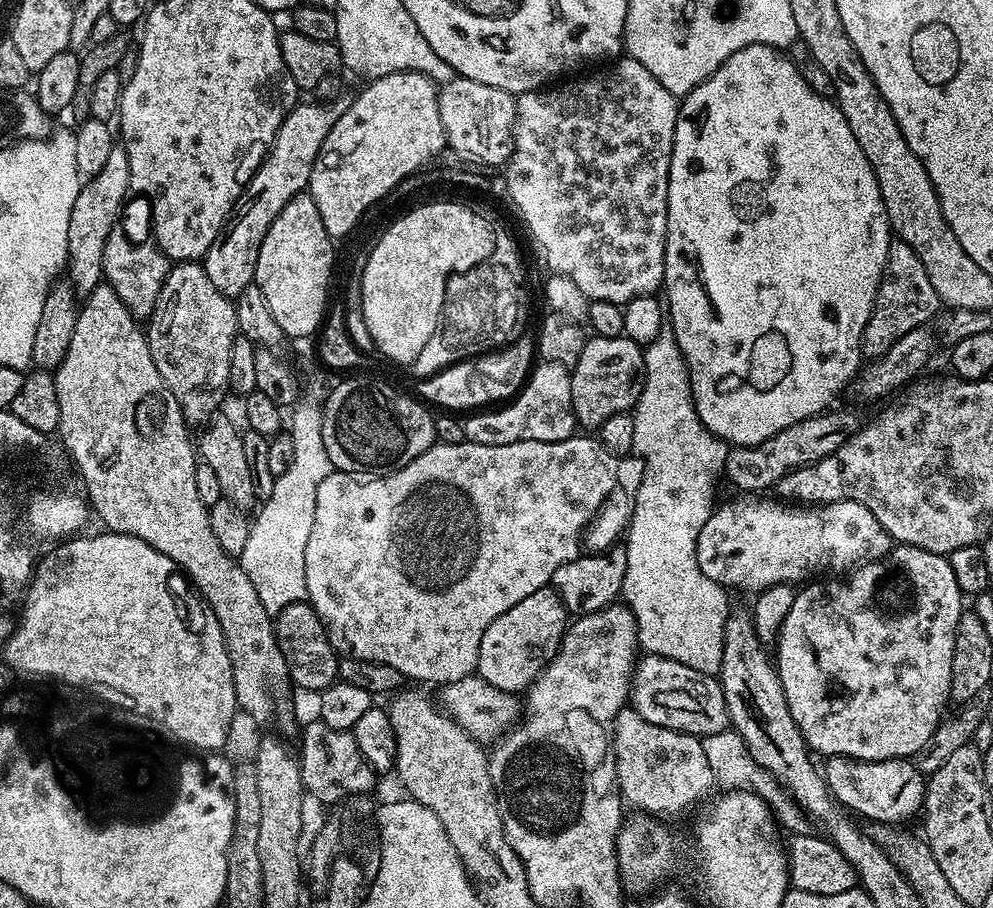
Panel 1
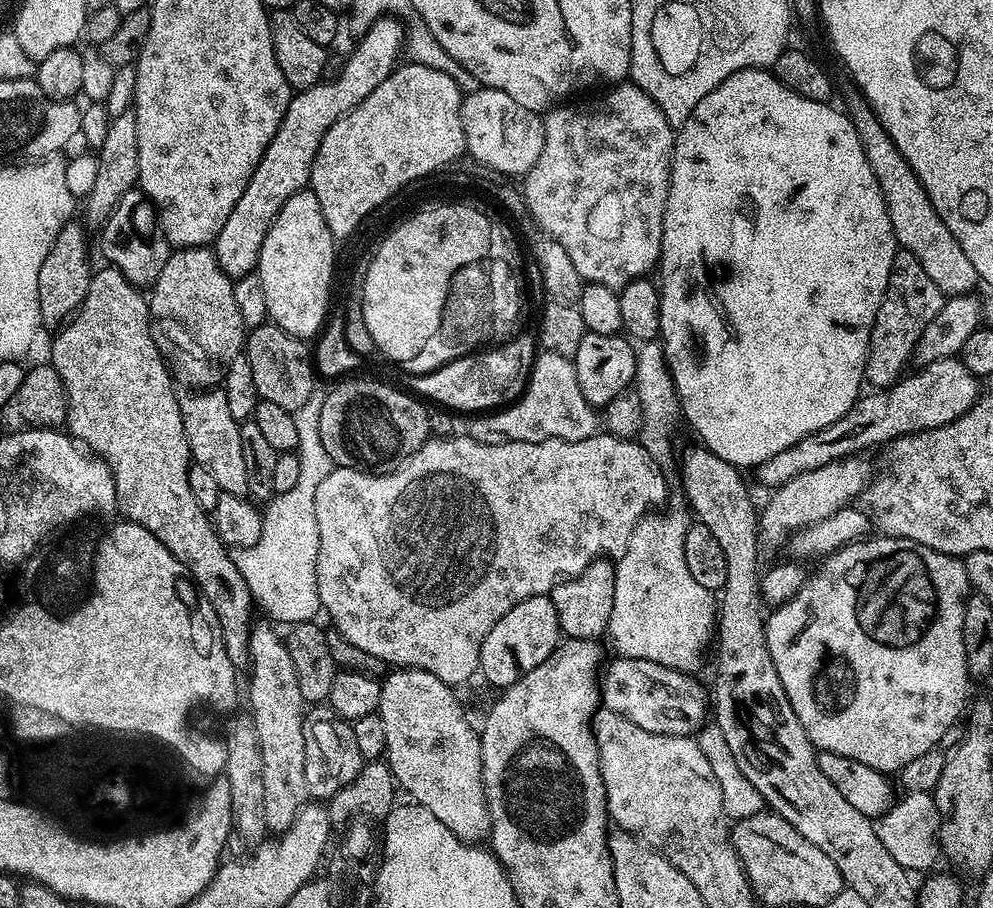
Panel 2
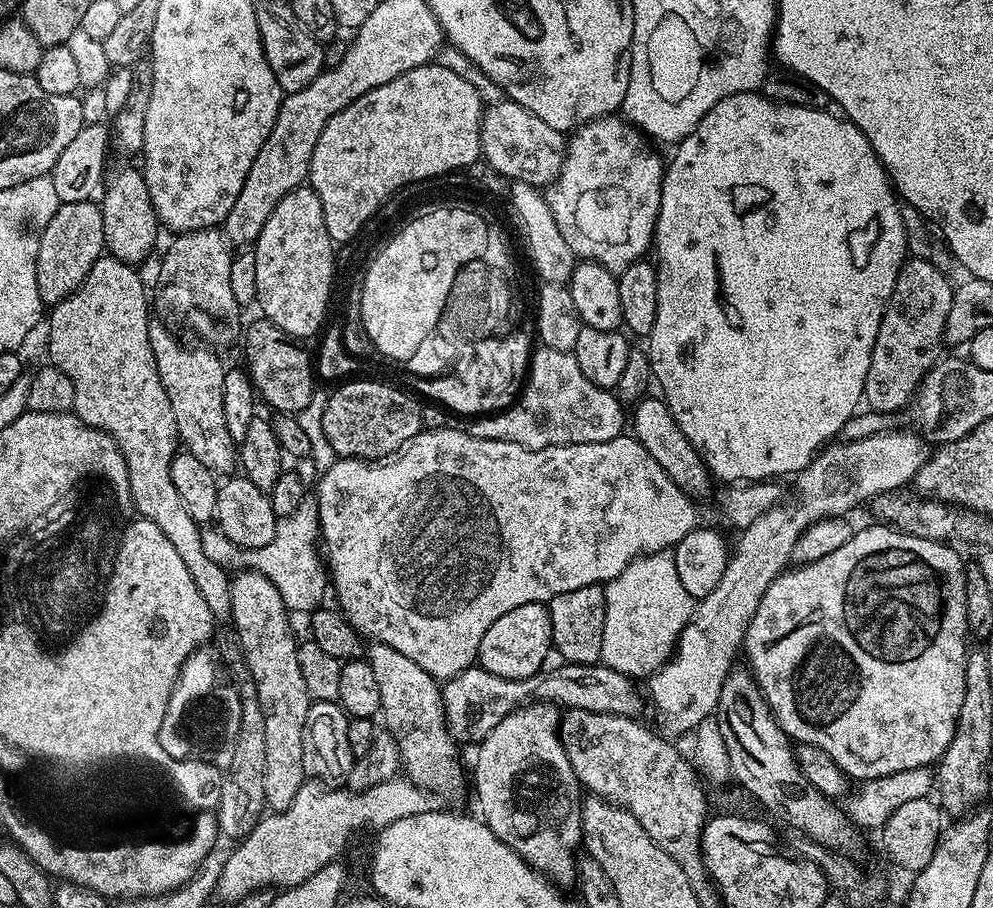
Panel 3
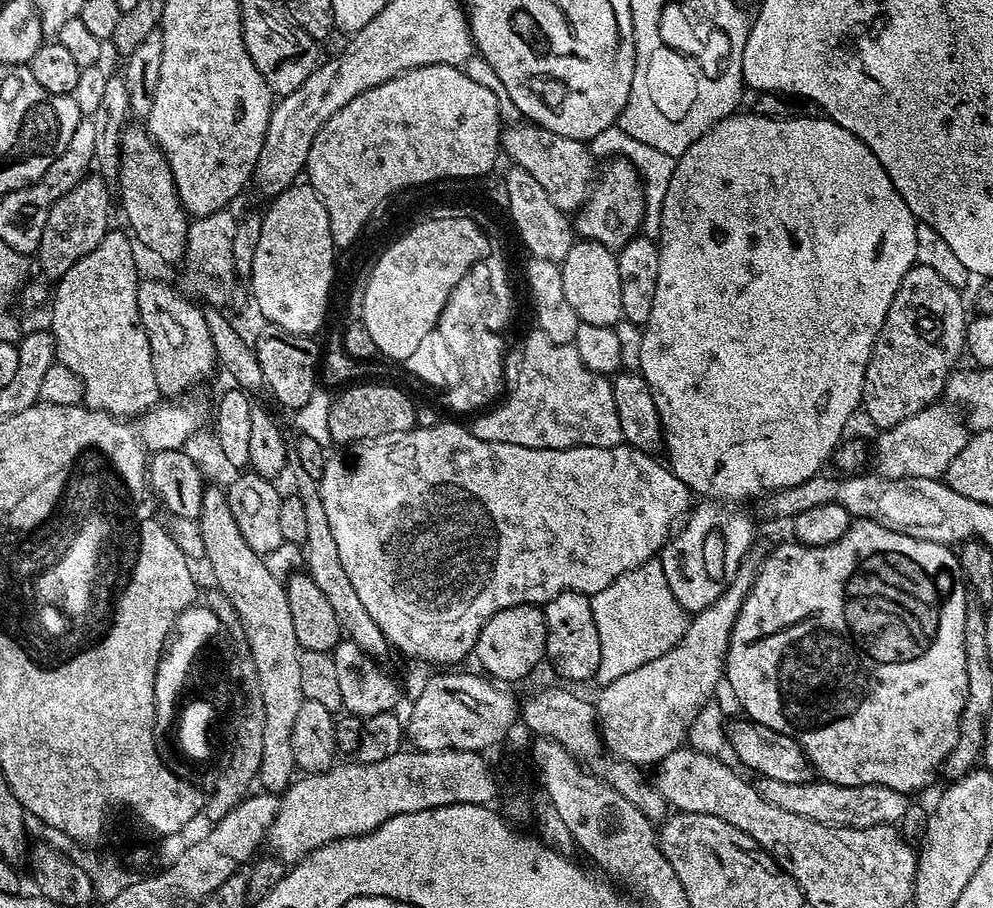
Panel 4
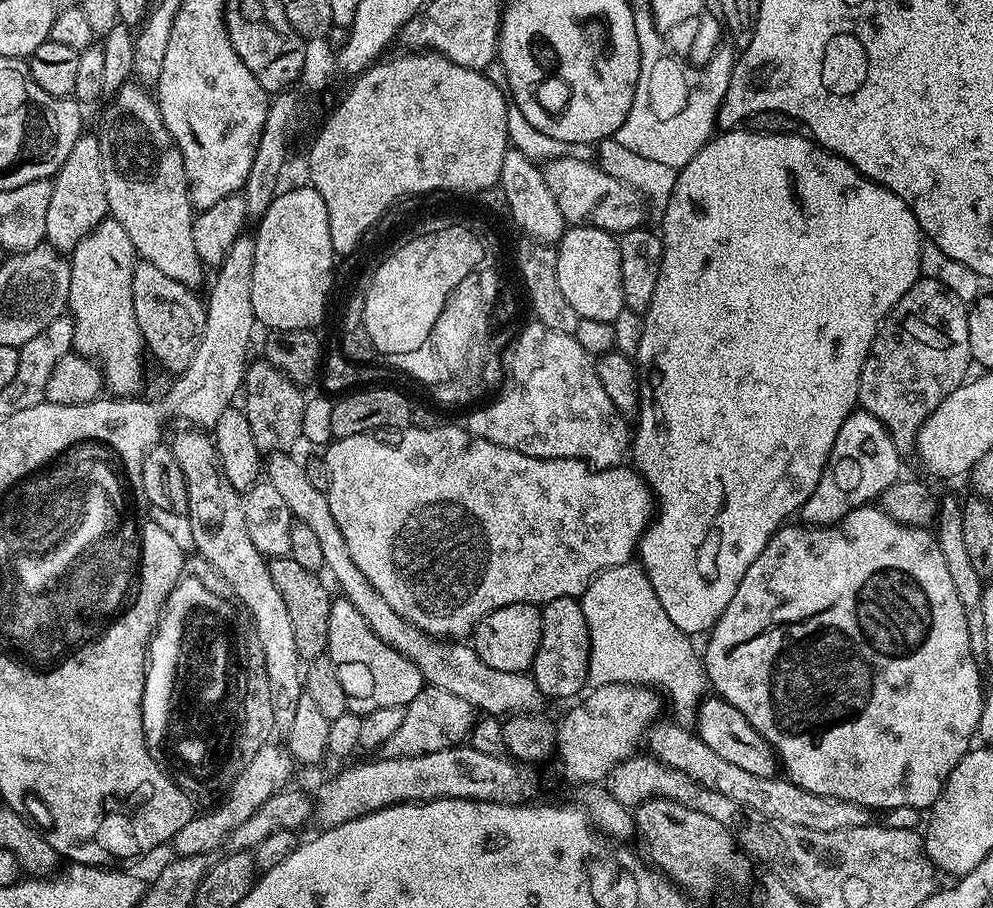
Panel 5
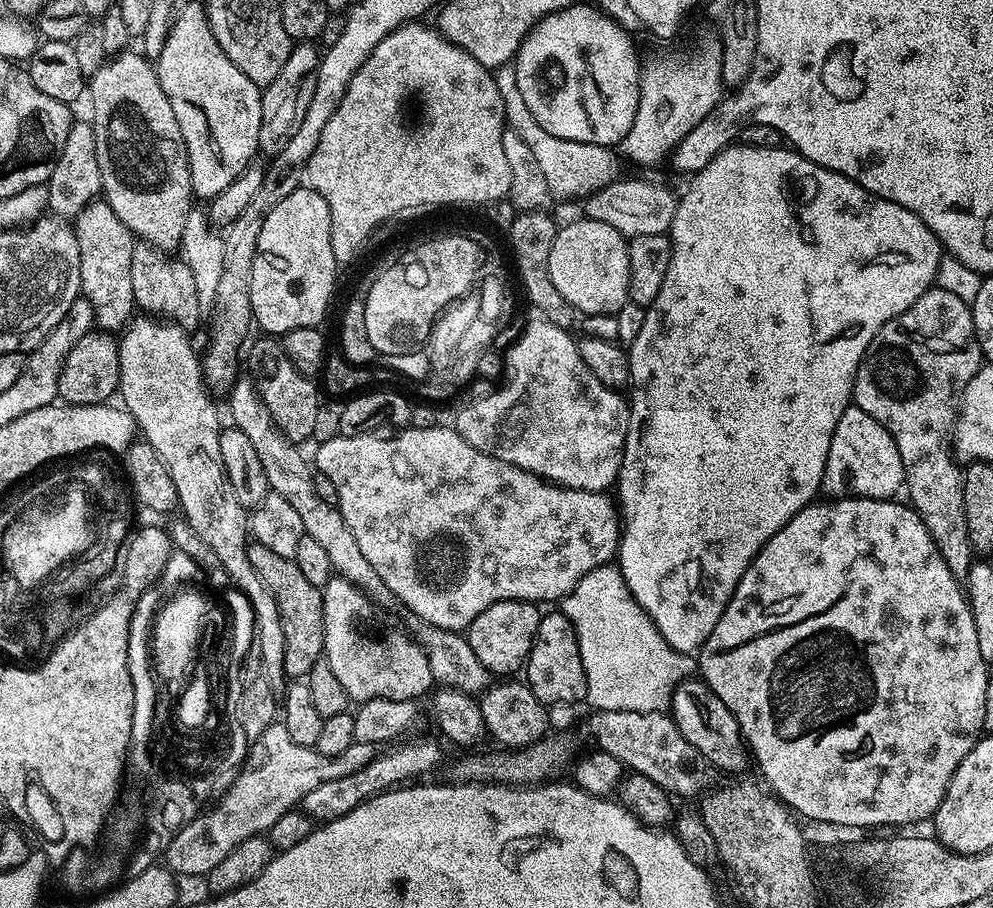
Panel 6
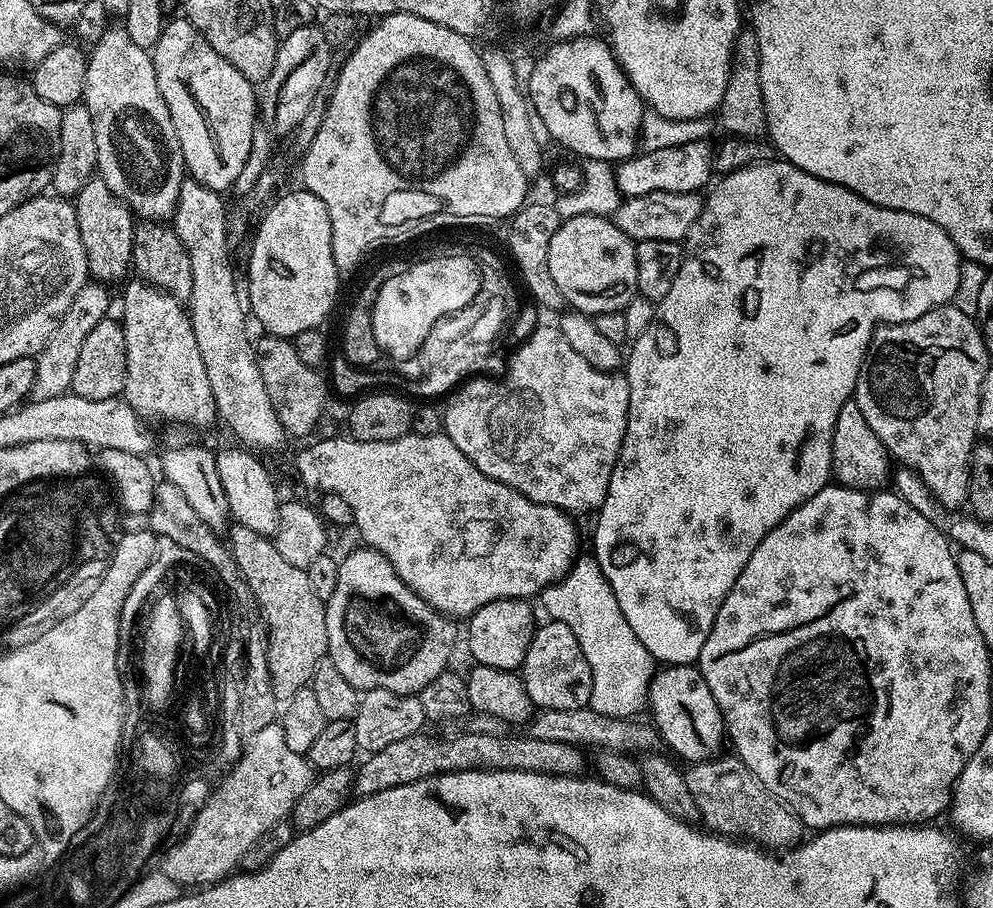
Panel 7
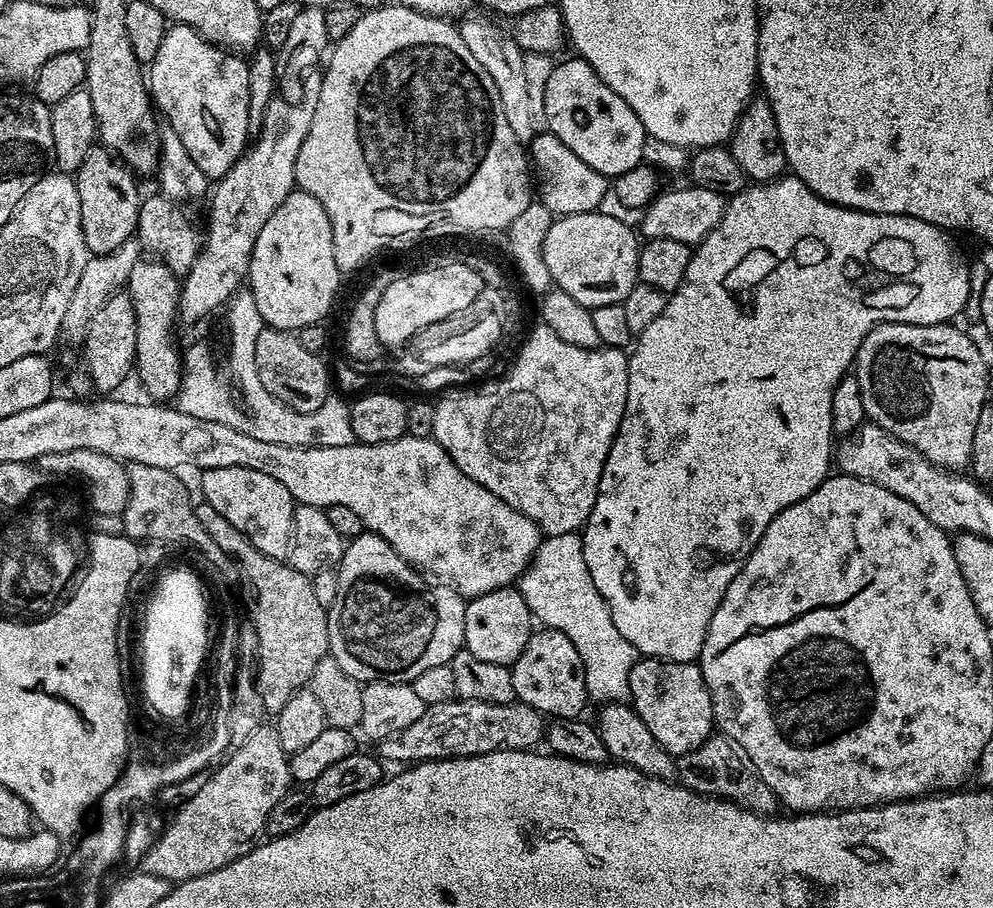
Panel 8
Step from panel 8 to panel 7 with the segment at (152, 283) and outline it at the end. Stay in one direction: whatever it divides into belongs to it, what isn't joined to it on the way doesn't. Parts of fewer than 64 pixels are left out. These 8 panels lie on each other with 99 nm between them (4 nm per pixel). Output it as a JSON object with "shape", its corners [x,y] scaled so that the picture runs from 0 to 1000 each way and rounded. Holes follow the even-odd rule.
{"shape":[[[133,306],[125,315],[123,356],[127,368],[127,425],[123,439],[150,464],[178,463],[181,467],[217,464],[218,444],[211,430],[211,416],[207,416],[207,403],[203,403],[193,350],[186,336],[147,308]]]}

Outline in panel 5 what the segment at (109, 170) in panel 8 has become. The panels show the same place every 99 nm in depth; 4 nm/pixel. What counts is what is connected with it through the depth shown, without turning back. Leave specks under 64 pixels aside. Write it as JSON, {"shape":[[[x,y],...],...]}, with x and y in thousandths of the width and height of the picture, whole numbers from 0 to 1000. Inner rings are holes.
{"shape":[[[106,240],[104,244],[70,280],[70,324],[68,325],[67,347],[73,349],[75,359],[74,384],[81,392],[95,396],[105,414],[105,421],[110,432],[117,438],[133,438],[145,423],[145,392],[147,380],[139,363],[139,350],[135,350],[135,328],[133,312],[135,297],[139,290],[136,269],[131,264],[127,253],[117,242]]]}

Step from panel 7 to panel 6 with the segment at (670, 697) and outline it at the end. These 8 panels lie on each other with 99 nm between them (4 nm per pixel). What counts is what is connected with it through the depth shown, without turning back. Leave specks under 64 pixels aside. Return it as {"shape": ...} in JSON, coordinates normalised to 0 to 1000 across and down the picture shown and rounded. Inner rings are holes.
{"shape":[[[694,747],[677,761],[675,787],[683,804],[687,804],[687,813],[691,813],[691,817],[695,817],[695,822],[699,822],[714,837],[717,845],[726,851],[745,852],[748,851],[745,849],[755,841],[753,822],[745,808],[745,801],[739,786],[731,782],[731,773],[727,773],[723,764],[714,760],[708,748]]]}

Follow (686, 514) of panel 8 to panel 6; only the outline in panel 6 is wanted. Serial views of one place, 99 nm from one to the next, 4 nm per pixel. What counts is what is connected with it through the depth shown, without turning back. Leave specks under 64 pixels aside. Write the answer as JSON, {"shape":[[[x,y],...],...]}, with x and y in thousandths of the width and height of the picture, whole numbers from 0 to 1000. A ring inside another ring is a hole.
{"shape":[[[748,156],[734,157],[733,162],[726,165],[706,189],[700,191],[696,198],[697,204],[690,209],[689,216],[687,211],[684,217],[679,244],[675,252],[677,262],[675,297],[671,297],[671,307],[667,311],[667,319],[663,319],[663,328],[659,328],[659,333],[653,336],[649,345],[647,365],[642,368],[642,372],[638,372],[638,377],[631,384],[632,398],[634,399],[634,433],[636,432],[636,436],[634,435],[632,441],[632,472],[626,496],[626,513],[618,534],[618,546],[622,552],[622,563],[626,574],[624,578],[624,601],[620,605],[619,620],[623,624],[634,654],[640,660],[642,667],[647,667],[649,675],[657,682],[659,689],[663,689],[667,703],[671,703],[671,707],[675,707],[675,711],[679,711],[679,716],[694,720],[708,714],[711,703],[715,703],[719,689],[723,689],[723,681],[727,681],[727,676],[747,637],[747,632],[751,632],[751,628],[763,610],[763,606],[767,606],[769,598],[775,593],[779,593],[779,588],[783,588],[783,584],[788,584],[788,579],[792,579],[792,575],[796,575],[796,570],[800,570],[800,566],[804,566],[804,562],[808,562],[812,556],[823,550],[830,531],[832,504],[836,500],[836,482],[840,482],[840,469],[844,469],[844,460],[848,460],[848,456],[853,452],[854,446],[859,444],[858,426],[862,420],[862,409],[870,388],[876,381],[880,368],[884,368],[884,363],[888,363],[888,359],[892,359],[892,355],[896,355],[900,350],[904,350],[904,346],[916,341],[916,337],[920,337],[920,333],[924,333],[924,328],[928,328],[928,324],[933,324],[936,317],[944,312],[946,291],[949,285],[947,263],[916,231],[912,231],[887,216],[877,216],[867,203],[860,200],[855,194],[849,194],[832,183],[824,183],[820,178],[816,178],[816,174],[812,174],[797,161],[763,163]]]}

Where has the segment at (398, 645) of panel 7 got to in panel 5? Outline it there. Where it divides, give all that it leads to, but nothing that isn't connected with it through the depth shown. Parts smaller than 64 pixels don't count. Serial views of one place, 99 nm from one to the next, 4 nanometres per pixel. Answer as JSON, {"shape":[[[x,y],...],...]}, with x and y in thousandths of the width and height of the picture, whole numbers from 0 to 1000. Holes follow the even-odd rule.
{"shape":[[[345,659],[335,660],[332,667],[328,721],[340,738],[340,751],[344,751],[344,760],[348,760],[352,784],[366,786],[385,782],[385,778],[406,780],[408,775],[417,773],[429,756],[421,733],[417,733],[413,725],[401,720],[401,716],[389,711],[389,707],[369,689],[369,681],[365,681],[365,676],[361,676],[361,672]]]}

